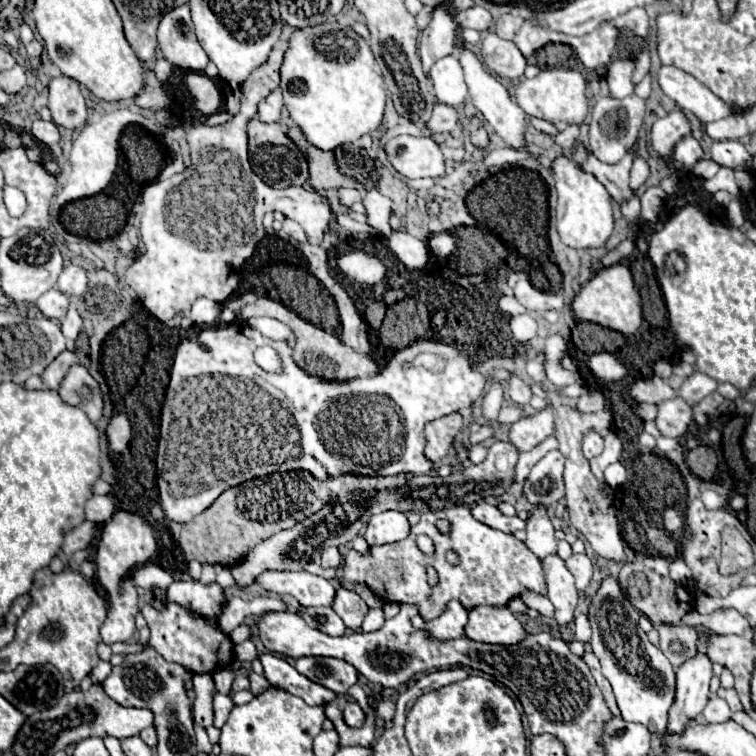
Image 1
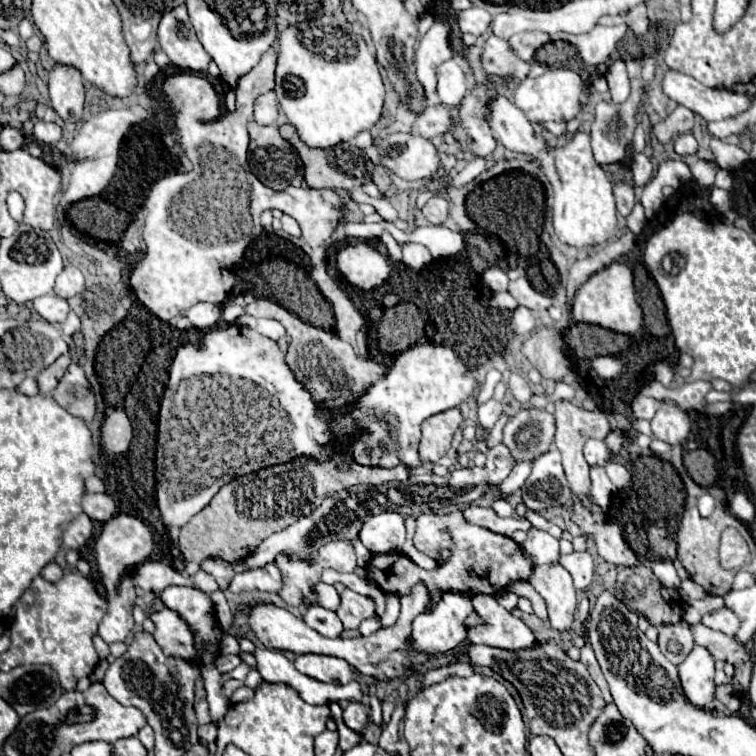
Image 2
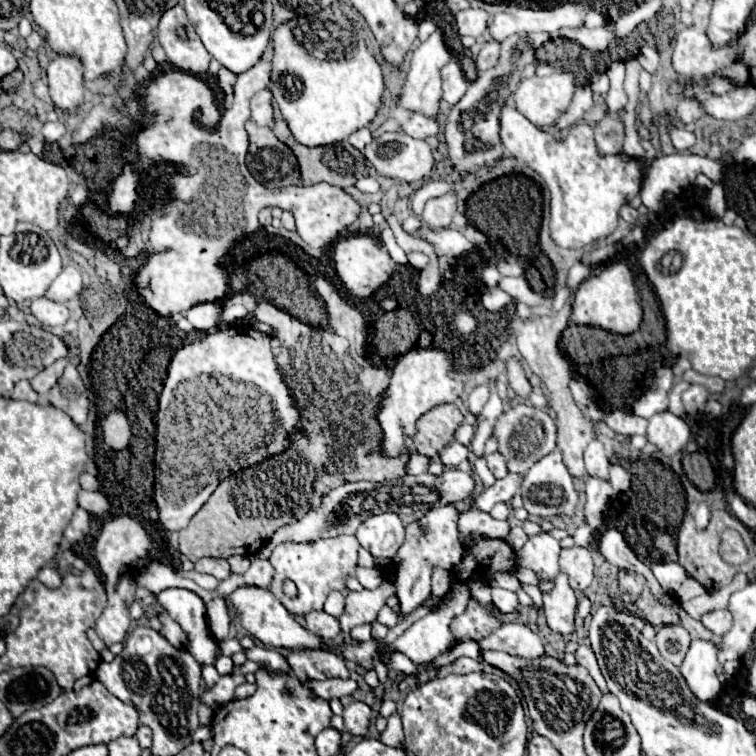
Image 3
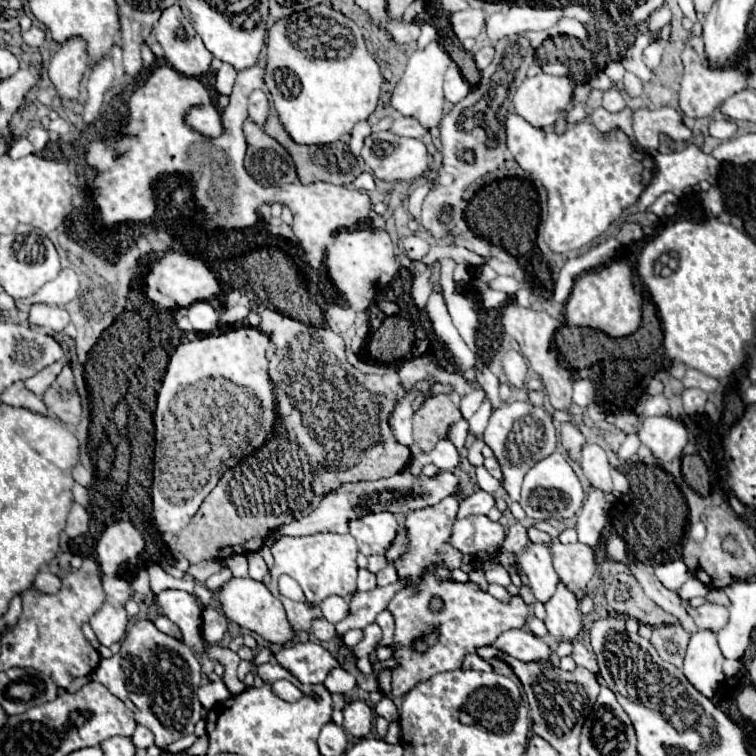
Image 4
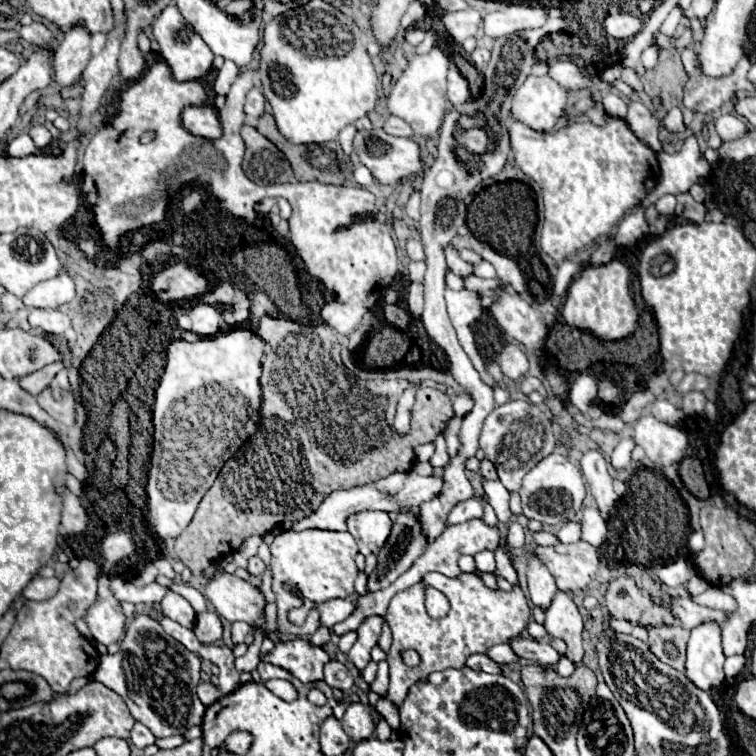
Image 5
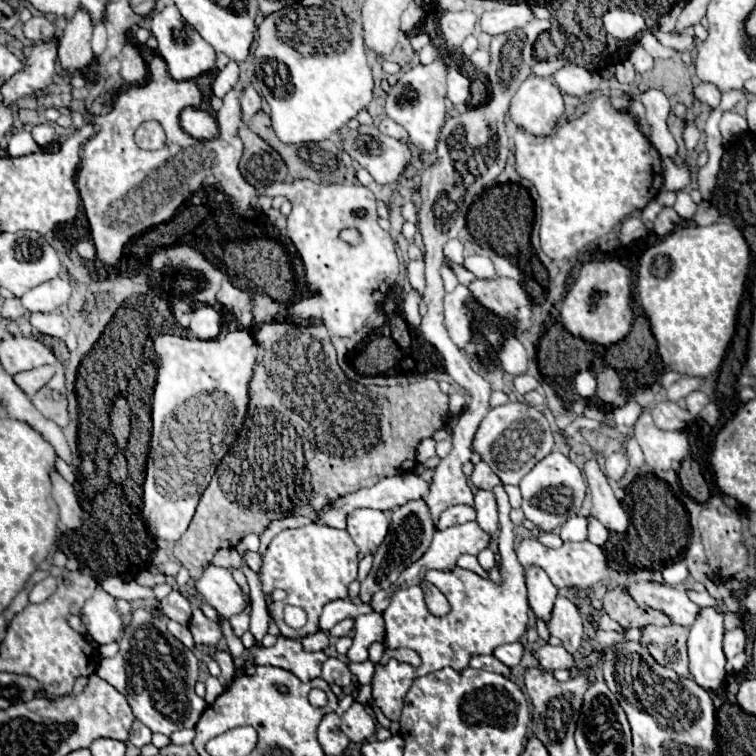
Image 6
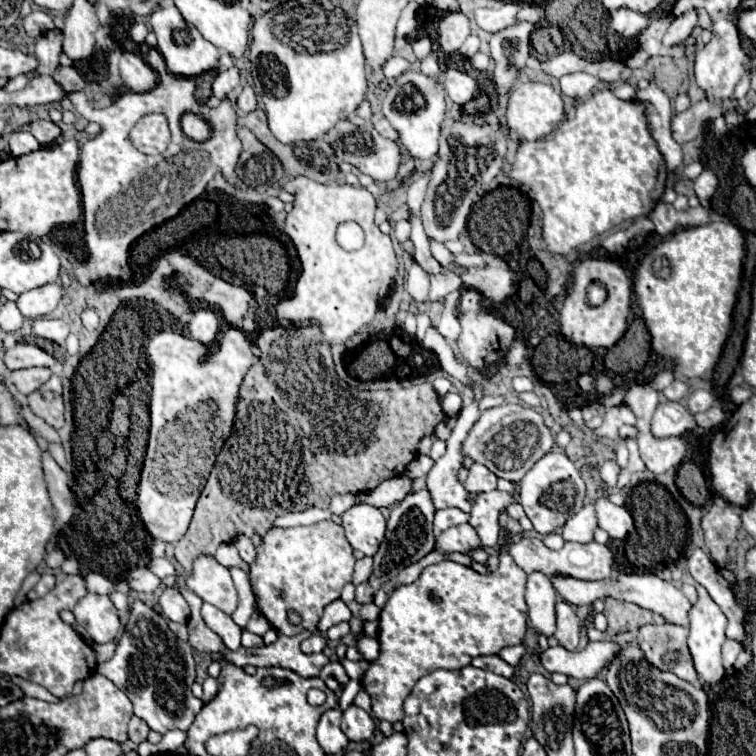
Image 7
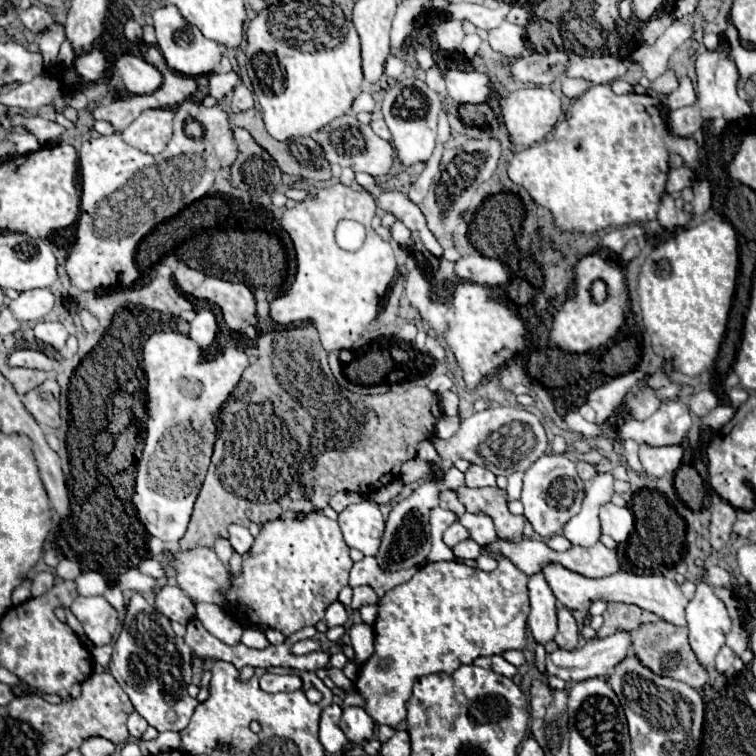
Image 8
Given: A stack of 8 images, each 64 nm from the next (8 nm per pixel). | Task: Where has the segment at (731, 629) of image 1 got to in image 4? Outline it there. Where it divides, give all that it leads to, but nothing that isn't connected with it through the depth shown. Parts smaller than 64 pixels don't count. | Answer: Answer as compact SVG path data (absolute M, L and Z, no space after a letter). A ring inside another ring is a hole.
M704 604L704 606L694 608L694 610L688 608L688 612L694 618L694 622L698 624L698 628L710 630L714 634L718 634L728 624L728 608L726 606Z

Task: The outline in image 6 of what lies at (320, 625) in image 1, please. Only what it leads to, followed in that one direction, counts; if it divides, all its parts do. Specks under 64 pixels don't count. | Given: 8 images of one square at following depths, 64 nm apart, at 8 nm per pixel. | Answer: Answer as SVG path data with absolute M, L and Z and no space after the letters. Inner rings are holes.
M318 630L316 634L306 636L306 638L302 640L302 644L304 644L304 650L308 650L308 652L324 650L324 648L328 646L328 634L326 634L326 632L322 632L322 630Z

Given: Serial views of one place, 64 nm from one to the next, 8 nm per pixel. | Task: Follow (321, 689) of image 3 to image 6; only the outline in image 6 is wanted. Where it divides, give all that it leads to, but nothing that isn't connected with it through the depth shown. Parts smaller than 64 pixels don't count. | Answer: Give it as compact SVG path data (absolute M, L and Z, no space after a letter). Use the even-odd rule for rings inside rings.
M328 658L322 665L321 677L328 684L338 684L340 688L348 688L352 684L352 674L348 666L338 658Z

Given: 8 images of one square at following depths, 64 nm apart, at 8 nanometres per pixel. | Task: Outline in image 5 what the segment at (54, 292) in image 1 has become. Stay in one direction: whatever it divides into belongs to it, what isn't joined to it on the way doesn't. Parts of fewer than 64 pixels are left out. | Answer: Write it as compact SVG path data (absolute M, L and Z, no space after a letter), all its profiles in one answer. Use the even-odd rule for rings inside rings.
M34 308L30 310L28 322L32 326L42 328L48 334L58 334L62 336L64 330L70 326L70 318L58 310L42 310L42 308Z

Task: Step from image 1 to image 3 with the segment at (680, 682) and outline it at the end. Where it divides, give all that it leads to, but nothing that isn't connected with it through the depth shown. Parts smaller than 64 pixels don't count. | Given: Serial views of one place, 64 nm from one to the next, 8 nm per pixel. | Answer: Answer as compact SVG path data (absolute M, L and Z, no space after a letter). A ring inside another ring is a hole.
M692 640L690 650L680 666L680 672L700 702L714 702L720 692L720 682L716 676L718 650L712 642Z

